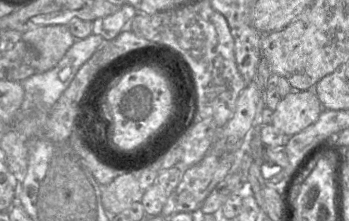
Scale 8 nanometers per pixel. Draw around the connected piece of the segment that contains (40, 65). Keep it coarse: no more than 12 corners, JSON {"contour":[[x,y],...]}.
{"contour":[[68,25],[33,28],[21,40],[36,73],[55,67],[76,41]]}

